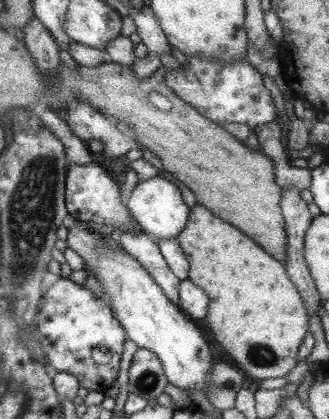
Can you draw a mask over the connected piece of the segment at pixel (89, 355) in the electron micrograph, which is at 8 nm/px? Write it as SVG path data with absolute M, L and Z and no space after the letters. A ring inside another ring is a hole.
M66 277L52 283L41 297L34 325L46 355L46 363L54 372L72 375L87 392L105 392L115 385L118 361L121 358L125 332L109 304Z

